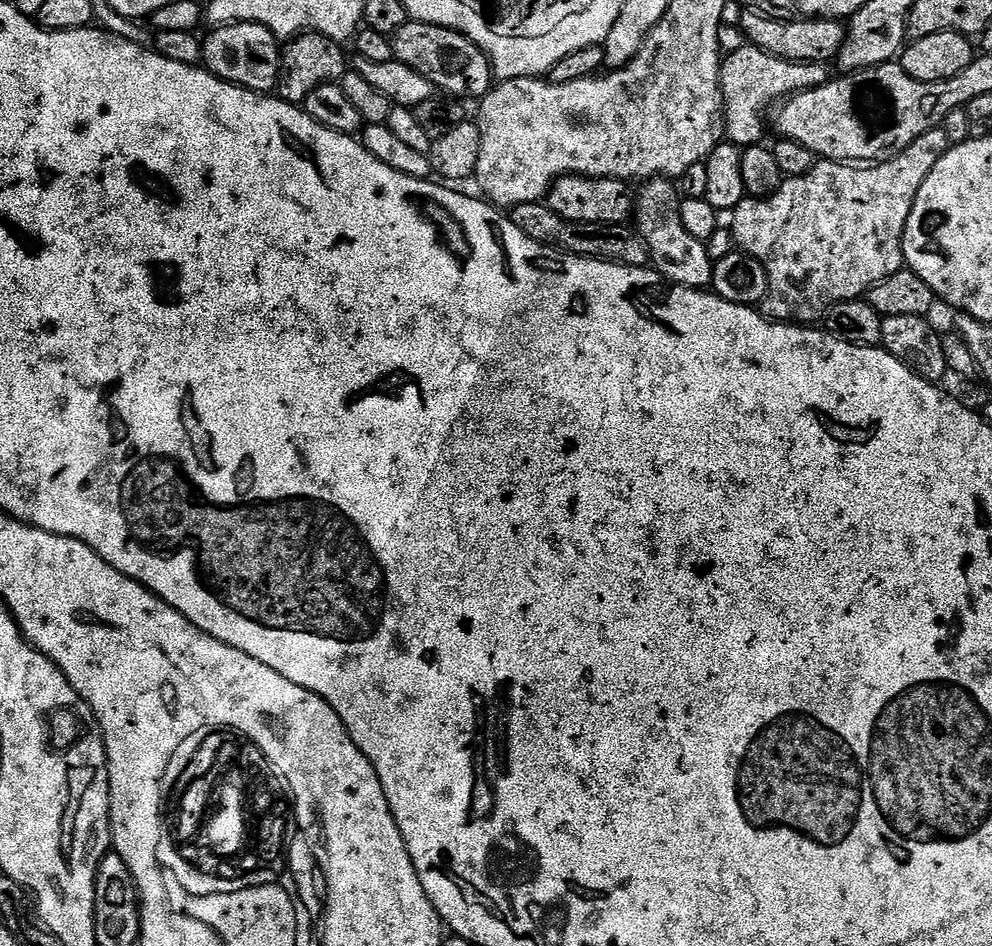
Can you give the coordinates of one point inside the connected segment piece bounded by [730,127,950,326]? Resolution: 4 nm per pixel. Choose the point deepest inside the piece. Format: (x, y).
(827, 236)

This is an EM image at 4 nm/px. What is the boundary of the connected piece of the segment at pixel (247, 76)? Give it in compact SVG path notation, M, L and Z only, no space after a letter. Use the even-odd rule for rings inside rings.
M237 22L216 26L212 33L203 37L203 67L224 80L227 84L237 84L239 88L248 88L251 92L268 94L277 87L280 79L281 41L266 26Z

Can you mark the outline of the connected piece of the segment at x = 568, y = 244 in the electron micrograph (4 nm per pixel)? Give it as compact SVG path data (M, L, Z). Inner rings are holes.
M547 203L523 204L511 209L510 219L522 234L534 238L534 242L545 248L558 248L571 256L585 256L591 260L608 260L612 264L625 264L631 268L649 267L648 247L642 234L635 227L623 224L583 224L554 214Z

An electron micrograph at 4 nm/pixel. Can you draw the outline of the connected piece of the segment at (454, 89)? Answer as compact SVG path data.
M409 19L402 30L391 36L393 61L402 66L410 66L422 78L432 83L433 89L442 91L452 98L465 98L469 96L473 102L479 102L492 91L494 77L492 63L488 55L478 47L470 38L461 32L450 30L446 26L434 26L421 20Z

